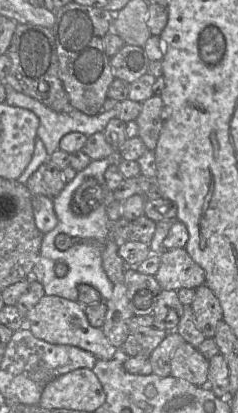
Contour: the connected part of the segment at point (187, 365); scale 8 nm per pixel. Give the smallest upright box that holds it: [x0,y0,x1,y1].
[171,341,209,386]

